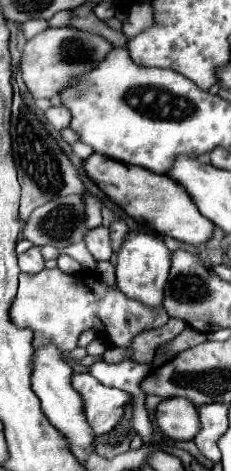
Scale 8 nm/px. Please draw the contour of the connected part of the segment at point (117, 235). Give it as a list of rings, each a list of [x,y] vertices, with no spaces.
[[[113,220],[113,222],[111,222],[111,226],[109,226],[109,232],[111,232],[111,248],[113,248],[115,252],[121,248],[121,242],[123,242],[127,230],[129,230],[129,228],[127,228],[125,220]]]

